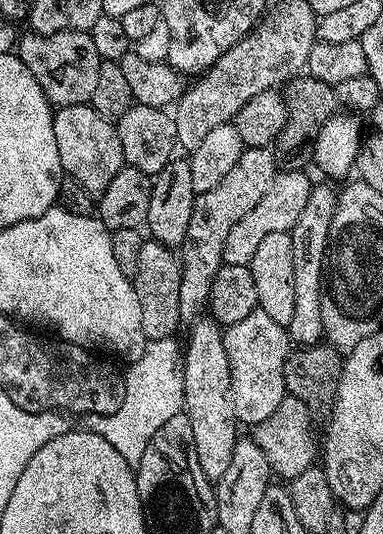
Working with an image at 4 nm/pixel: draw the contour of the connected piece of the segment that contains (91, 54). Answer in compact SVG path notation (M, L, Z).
M81 30L56 34L27 32L24 38L22 35L18 39L17 53L25 68L33 72L37 84L41 84L52 107L81 106L90 103L93 92L97 89L97 72L101 61L90 33Z

